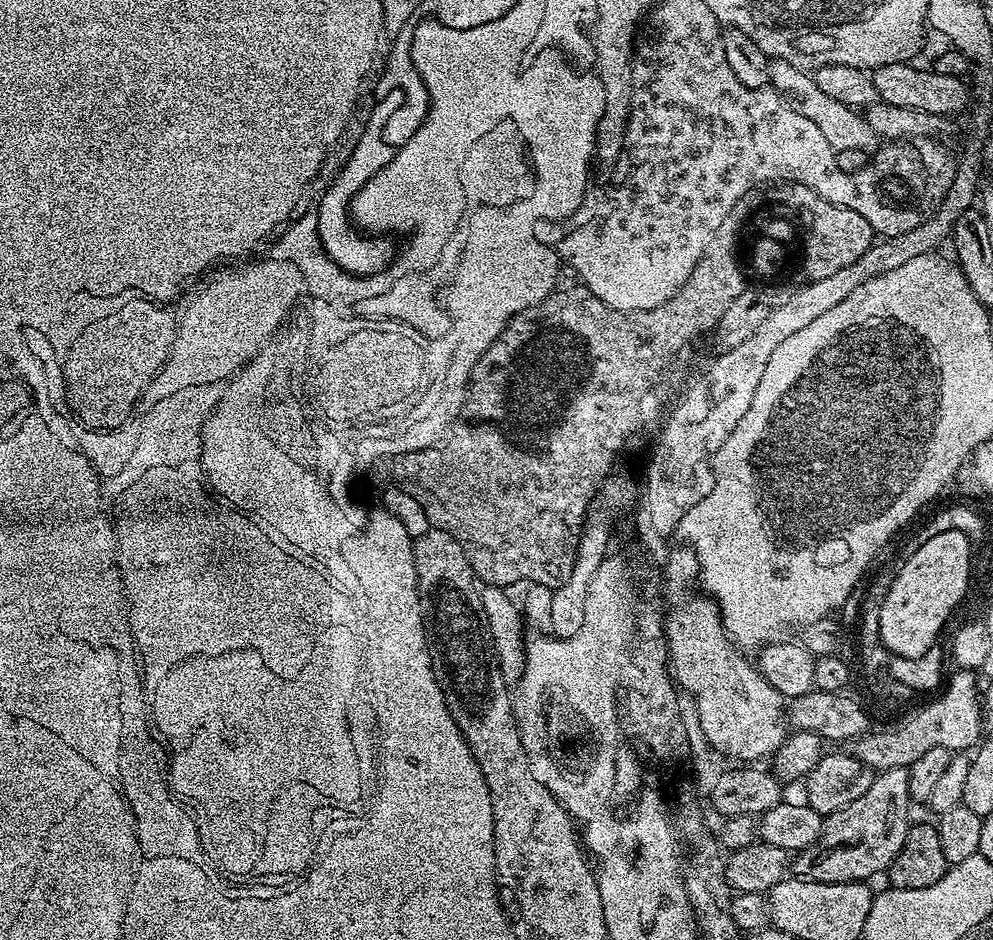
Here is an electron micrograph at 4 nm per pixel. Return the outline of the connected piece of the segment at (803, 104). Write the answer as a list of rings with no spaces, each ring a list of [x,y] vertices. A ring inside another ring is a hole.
[[[769,59],[768,84],[791,108],[798,110],[798,114],[802,114],[802,118],[806,118],[810,122],[814,122],[814,126],[818,126],[822,138],[826,138],[833,153],[842,150],[868,150],[877,143],[876,132],[870,130],[867,119],[857,109],[848,108],[842,102],[834,102],[834,98],[822,94],[822,90],[818,90],[816,79],[809,73],[807,76],[793,61]]]

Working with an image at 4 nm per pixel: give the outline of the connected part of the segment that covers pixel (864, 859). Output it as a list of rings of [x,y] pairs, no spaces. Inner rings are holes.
[[[907,768],[876,772],[873,775],[870,790],[866,790],[866,794],[862,794],[862,798],[854,798],[854,802],[850,802],[850,806],[823,817],[820,837],[808,848],[795,853],[790,864],[791,875],[820,883],[850,883],[852,881],[868,882],[871,881],[871,876],[876,876],[879,872],[880,875],[887,873],[888,867],[894,862],[898,850],[902,850],[908,837],[910,827],[908,804],[912,803]]]

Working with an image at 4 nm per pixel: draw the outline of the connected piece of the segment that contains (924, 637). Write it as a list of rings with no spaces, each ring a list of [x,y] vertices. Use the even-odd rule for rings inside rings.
[[[956,532],[938,536],[935,540],[922,540],[919,547],[908,556],[908,561],[896,572],[892,585],[887,586],[885,601],[882,602],[879,643],[893,657],[918,658],[924,655],[932,644],[937,643],[938,635],[944,628],[944,623],[952,616],[952,608],[956,608],[964,600],[968,592],[968,575],[972,572],[972,542],[964,543],[964,537]]]

